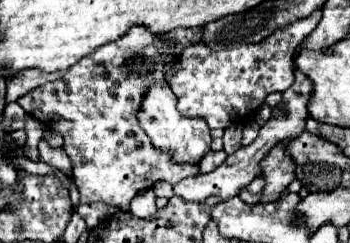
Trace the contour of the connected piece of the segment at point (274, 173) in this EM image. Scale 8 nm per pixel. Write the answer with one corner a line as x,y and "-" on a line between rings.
278,143
260,163
260,173
264,179
264,191
260,203
270,203
280,197
280,193
294,181
296,165
288,155
284,155
284,143

